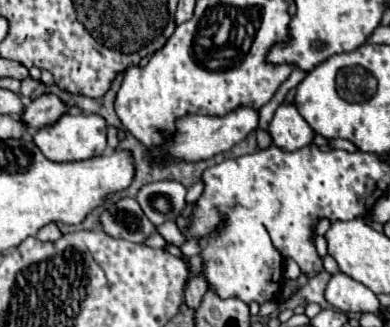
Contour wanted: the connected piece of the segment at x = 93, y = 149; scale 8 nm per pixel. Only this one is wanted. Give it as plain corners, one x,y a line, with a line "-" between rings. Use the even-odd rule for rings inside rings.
66,113
58,123
40,129
34,135
34,143
50,161
84,161
88,157
100,157
106,149
106,121
100,115

